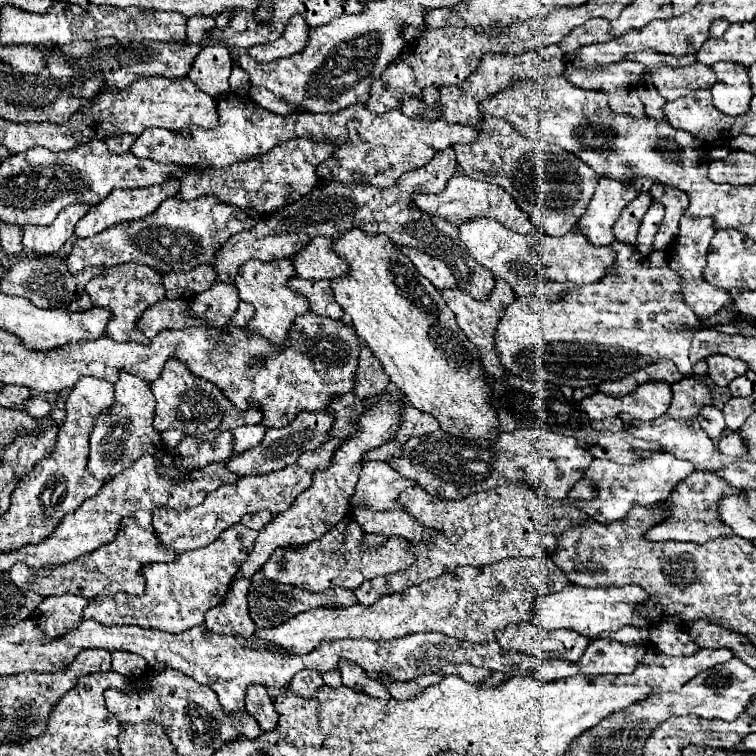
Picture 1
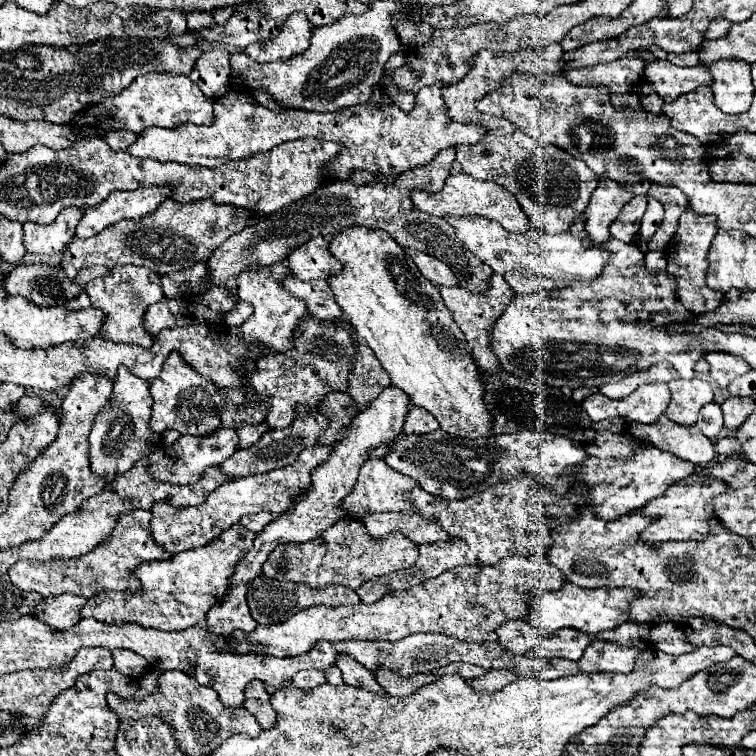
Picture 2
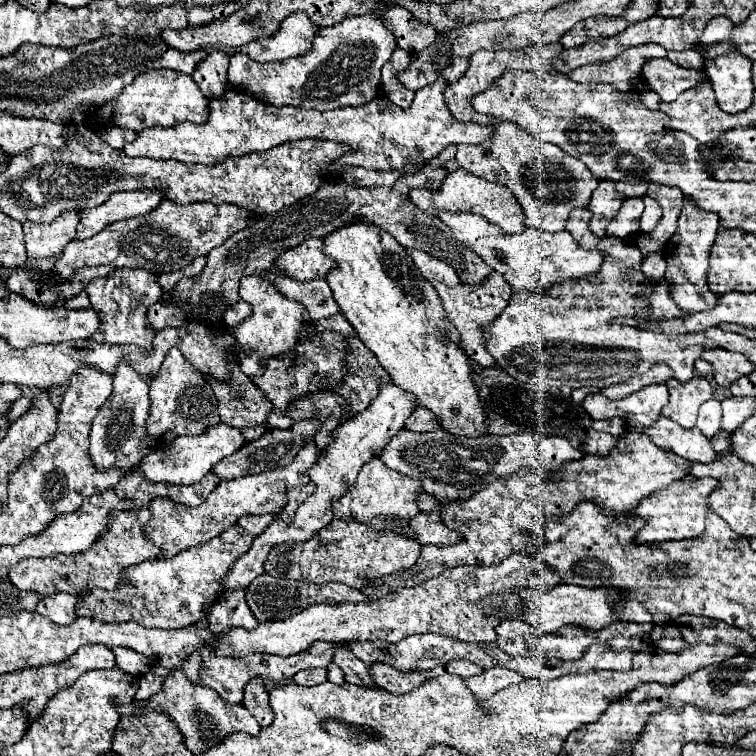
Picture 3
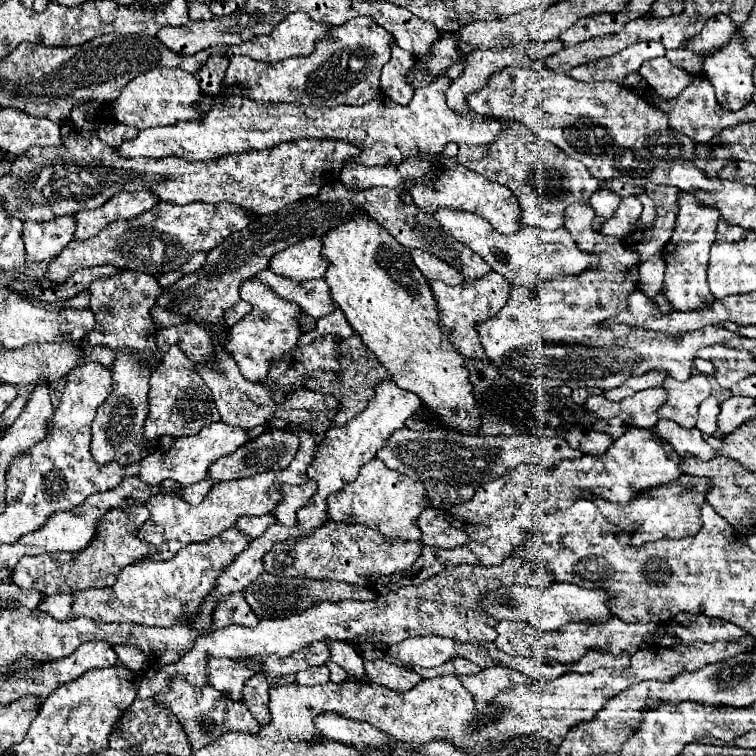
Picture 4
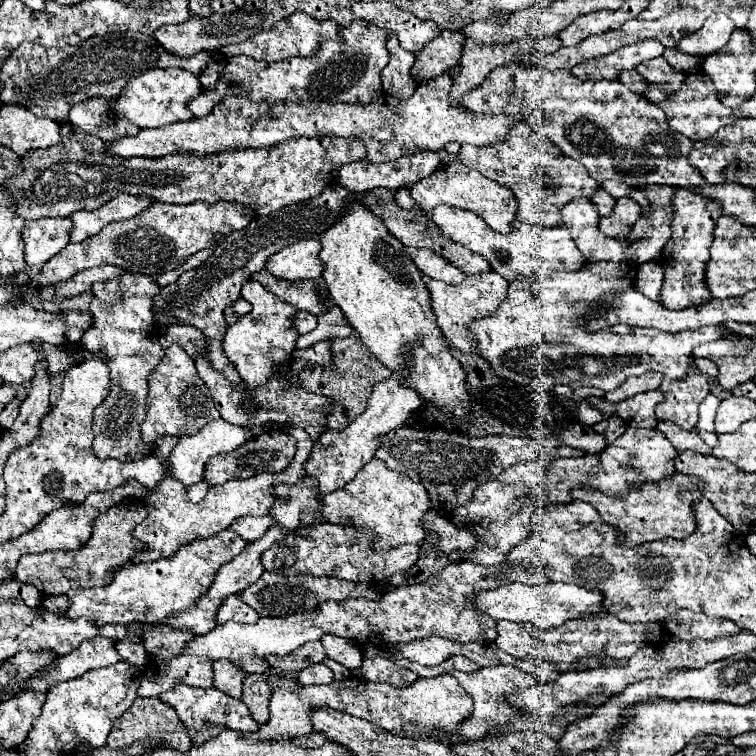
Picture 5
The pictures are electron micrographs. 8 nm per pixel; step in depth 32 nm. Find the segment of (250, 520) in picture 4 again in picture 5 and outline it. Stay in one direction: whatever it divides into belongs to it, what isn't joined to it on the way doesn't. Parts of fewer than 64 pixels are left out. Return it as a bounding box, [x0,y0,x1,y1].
[230,516,274,544]

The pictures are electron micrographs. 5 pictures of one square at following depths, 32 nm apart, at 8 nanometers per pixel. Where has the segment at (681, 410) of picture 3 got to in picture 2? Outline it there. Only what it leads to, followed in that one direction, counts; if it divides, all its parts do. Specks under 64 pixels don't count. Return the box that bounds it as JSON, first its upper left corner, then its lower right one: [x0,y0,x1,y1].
[666,378,712,426]

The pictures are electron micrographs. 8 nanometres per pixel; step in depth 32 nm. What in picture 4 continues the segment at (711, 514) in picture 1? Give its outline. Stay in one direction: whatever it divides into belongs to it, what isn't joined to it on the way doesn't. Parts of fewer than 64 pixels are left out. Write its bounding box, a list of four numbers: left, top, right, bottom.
[584,474,708,546]

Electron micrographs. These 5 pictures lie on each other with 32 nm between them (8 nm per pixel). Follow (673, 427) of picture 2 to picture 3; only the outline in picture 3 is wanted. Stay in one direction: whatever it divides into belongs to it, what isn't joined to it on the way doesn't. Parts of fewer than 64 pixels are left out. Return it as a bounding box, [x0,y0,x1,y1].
[634,418,716,462]

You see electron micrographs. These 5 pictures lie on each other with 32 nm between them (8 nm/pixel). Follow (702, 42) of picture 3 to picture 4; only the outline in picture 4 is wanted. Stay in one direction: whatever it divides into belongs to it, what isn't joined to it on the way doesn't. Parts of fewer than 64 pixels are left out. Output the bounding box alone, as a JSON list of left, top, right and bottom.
[684,14,736,56]

